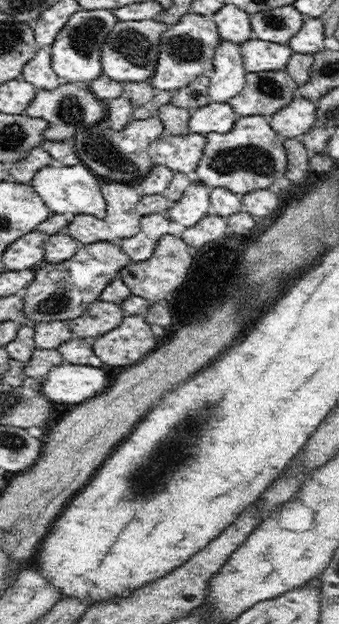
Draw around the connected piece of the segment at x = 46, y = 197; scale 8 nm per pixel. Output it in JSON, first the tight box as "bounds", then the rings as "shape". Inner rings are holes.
{"bounds":[30,163,106,219],"shape":[[[79,163],[63,167],[45,166],[35,174],[30,183],[51,213],[63,214],[71,218],[77,215],[93,215],[98,219],[104,219],[106,202],[102,195],[103,182],[104,180],[85,164]]]}

